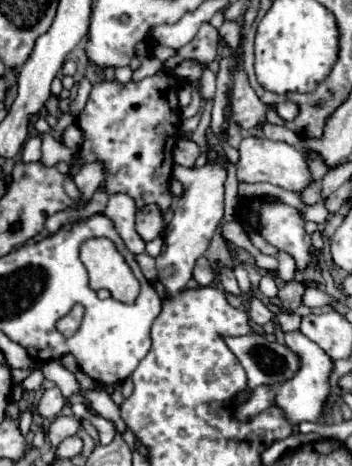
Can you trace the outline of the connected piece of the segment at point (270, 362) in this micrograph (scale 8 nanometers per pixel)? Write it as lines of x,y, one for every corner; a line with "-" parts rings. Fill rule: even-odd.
250,333
244,337
226,337
226,345
232,349
232,353
238,357
238,361
242,363
246,375
248,375
248,385
242,393
236,395
236,403
242,405
250,399
250,395
266,385
266,387
276,387
288,379
292,379
298,371
300,371
300,359
296,353
292,353
286,345
280,345
276,341
266,341
260,333

